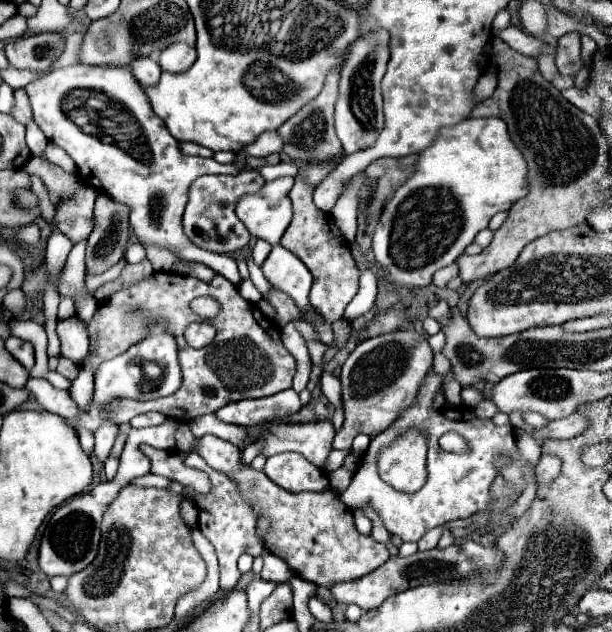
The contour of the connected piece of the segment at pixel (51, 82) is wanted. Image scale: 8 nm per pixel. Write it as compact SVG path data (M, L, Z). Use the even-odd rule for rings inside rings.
M63 67L41 75L37 81L29 83L25 91L29 95L33 119L43 129L49 141L59 143L69 153L69 157L77 165L81 181L109 193L115 201L131 207L131 227L141 245L169 249L185 261L209 265L211 269L227 277L233 285L241 283L237 261L231 255L201 251L199 247L195 247L195 243L191 243L191 239L187 239L181 227L181 215L187 203L189 185L205 173L235 175L239 173L239 167L221 165L215 159L183 155L179 151L179 141L175 141L165 123L153 113L143 87L125 67ZM73 89L101 91L109 99L119 103L119 107L75 107L69 115L69 111L65 111L63 107L63 101ZM123 129L137 131L137 159L129 151L125 151L123 145L115 147L115 143L119 143L115 135L123 133Z

